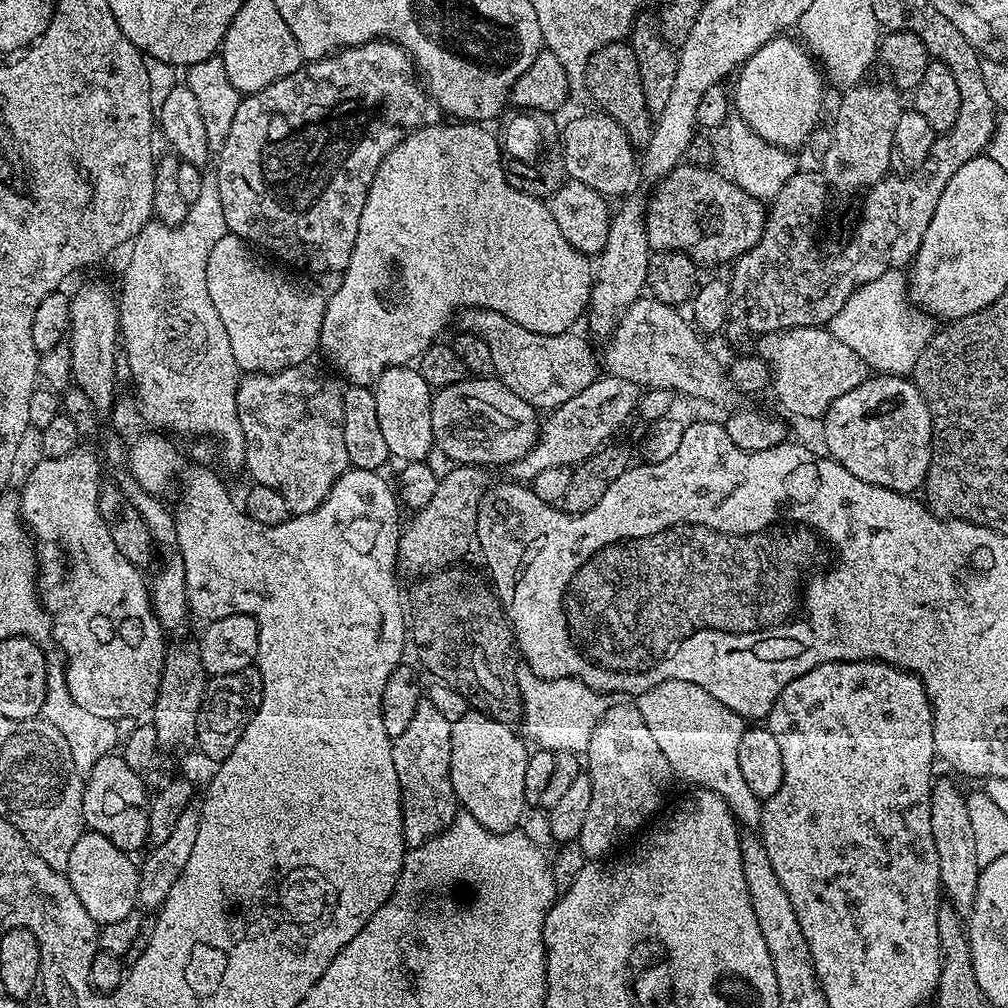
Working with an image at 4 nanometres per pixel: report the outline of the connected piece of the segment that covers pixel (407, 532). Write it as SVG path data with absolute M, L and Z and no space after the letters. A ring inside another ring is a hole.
M464 464L461 466L454 466L450 470L450 474L440 477L440 485L438 490L434 490L434 499L430 501L425 508L419 509L415 513L416 516L412 521L403 525L400 533L400 541L398 542L398 554L396 555L396 562L399 571L405 572L411 578L419 578L428 576L432 572L439 572L442 568L453 567L468 551L473 551L474 538L468 532L475 536L476 523L478 522L478 506L480 500L484 497L484 492L490 486L490 479L483 467L475 466L471 468L470 465Z

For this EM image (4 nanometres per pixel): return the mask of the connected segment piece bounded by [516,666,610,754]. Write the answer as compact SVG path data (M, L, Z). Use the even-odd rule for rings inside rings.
M524 666L517 667L516 685L520 687L522 725L524 724L526 731L535 730L536 716L540 720L572 720L571 747L577 753L587 753L590 734L597 722L604 717L604 711L610 707L607 695L586 687L582 681L571 676L557 676L555 680L546 680Z

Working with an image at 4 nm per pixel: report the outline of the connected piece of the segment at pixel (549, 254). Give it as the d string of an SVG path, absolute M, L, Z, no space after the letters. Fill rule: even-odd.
M441 122L428 124L424 128L413 128L407 136L382 158L378 170L374 174L374 182L370 182L370 190L366 194L366 206L362 210L362 219L358 221L358 238L354 242L354 254L350 254L350 262L342 273L340 288L336 288L326 300L324 317L322 318L322 334L319 351L328 355L328 360L348 379L349 385L367 388L375 385L376 379L388 368L399 364L411 365L431 344L441 339L440 331L448 324L448 319L455 317L465 308L489 308L498 314L506 314L518 326L526 326L526 330L534 330L538 334L562 334L573 327L576 319L585 315L588 299L592 293L593 265L584 253L574 250L562 230L558 230L558 222L550 214L547 203L543 199L527 196L514 186L510 186L504 177L504 166L500 163L500 141L497 133L487 132L487 127L476 122Z

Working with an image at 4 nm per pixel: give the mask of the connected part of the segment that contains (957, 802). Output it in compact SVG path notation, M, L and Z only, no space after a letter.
M937 779L932 786L930 798L930 831L934 834L934 850L938 850L938 870L940 871L940 887L947 903L954 906L954 910L965 918L971 916L974 902L978 894L978 878L982 865L978 862L978 854L974 847L974 830L970 823L968 797L952 780Z

